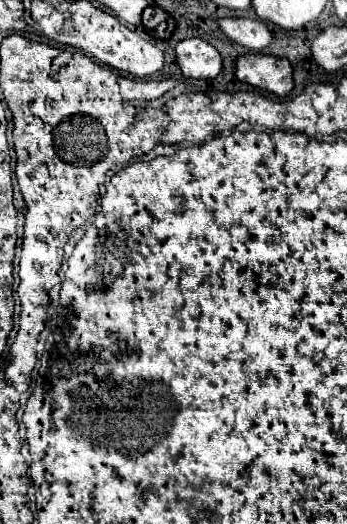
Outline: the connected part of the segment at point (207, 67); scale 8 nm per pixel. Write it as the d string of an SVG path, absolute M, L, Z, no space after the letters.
M181 40L175 50L177 64L187 78L215 78L223 68L221 54L205 40Z

